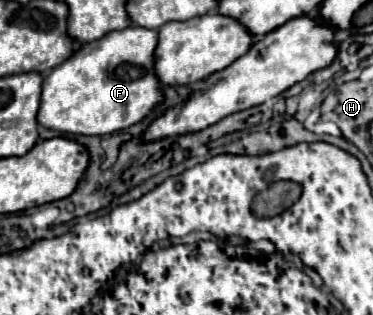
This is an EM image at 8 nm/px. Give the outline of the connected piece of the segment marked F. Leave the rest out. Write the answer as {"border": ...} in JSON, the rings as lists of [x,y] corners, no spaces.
{"border":[[[132,24],[96,42],[76,46],[74,54],[44,78],[38,124],[66,134],[104,136],[140,122],[164,98],[154,72],[156,44],[156,30]]]}

